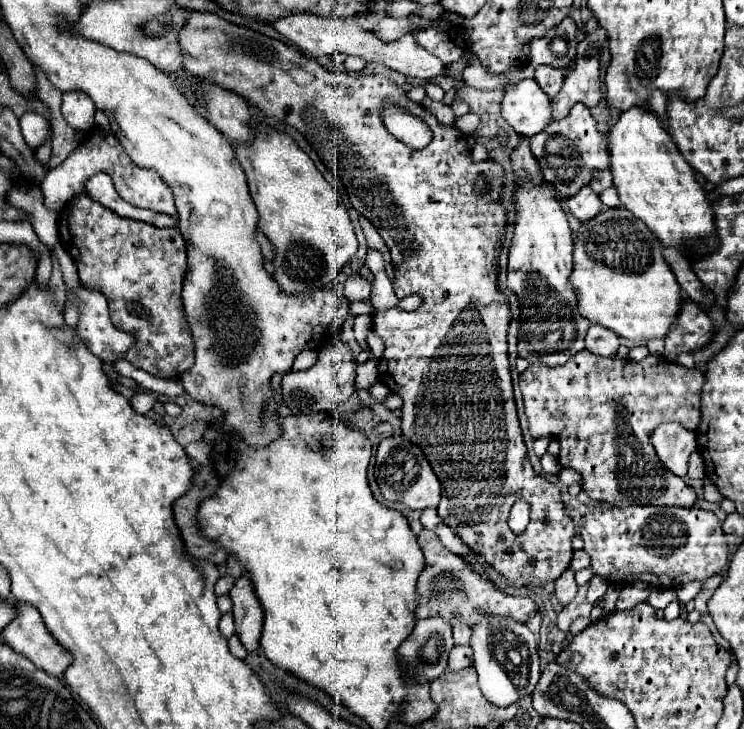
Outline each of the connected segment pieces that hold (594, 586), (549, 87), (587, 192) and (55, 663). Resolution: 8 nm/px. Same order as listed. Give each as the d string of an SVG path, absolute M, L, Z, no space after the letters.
M594 575L593 579L590 579L589 581L589 588L586 595L587 600L591 604L596 603L604 596L607 591L608 585L609 584L607 580L602 579L598 575Z
M543 65L543 67L539 67L539 69L535 71L535 81L539 83L539 87L541 87L549 97L553 97L553 95L557 95L557 91L559 91L561 85L563 85L563 69Z
M581 187L581 191L577 195L571 195L571 199L565 199L565 203L571 215L579 221L587 221L601 211L601 199L589 187Z
M15 603L15 619L3 629L1 637L9 647L13 647L17 653L25 655L35 667L43 669L45 673L49 673L53 677L61 677L65 667L71 663L71 655L51 637L51 633L43 625L43 619L41 619L39 611L33 605Z

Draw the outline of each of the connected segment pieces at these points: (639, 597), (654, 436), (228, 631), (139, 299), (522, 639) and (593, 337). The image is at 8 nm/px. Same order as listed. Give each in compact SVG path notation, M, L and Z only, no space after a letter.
M647 583L627 585L619 593L619 599L616 601L616 609L621 611L633 609L637 603L647 601L649 593L651 593L651 585L647 585Z
M663 423L651 433L651 445L655 447L659 461L663 461L671 473L679 477L687 475L689 455L697 451L693 431L687 431L679 423Z
M225 613L219 621L219 631L229 639L235 635L235 625L233 625L233 615L231 613Z
M81 193L71 199L71 203L65 203L65 207L59 211L59 239L63 249L75 261L81 283L87 289L105 295L109 303L111 323L121 331L135 333L137 343L127 351L127 361L131 365L163 379L179 379L181 373L193 367L195 347L181 305L181 283L187 271L185 241L179 235L177 227L159 229L149 223L119 217L115 211L103 207L101 203L95 203L87 193Z
M483 619L473 627L471 649L475 653L473 667L479 675L479 687L489 703L509 707L533 693L539 681L539 655L535 635L527 625L513 619Z
M591 325L585 337L585 349L595 355L615 355L619 347L619 337L601 325Z

